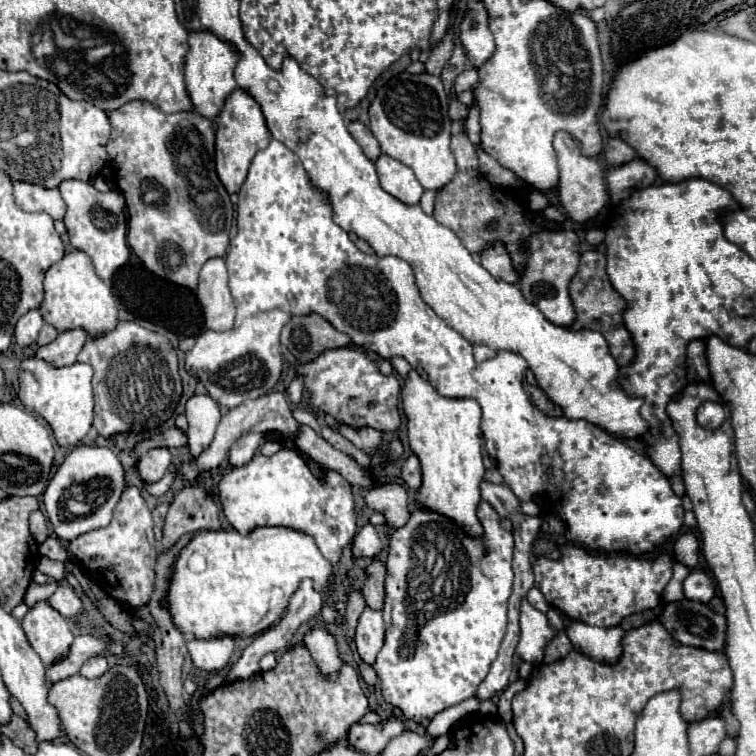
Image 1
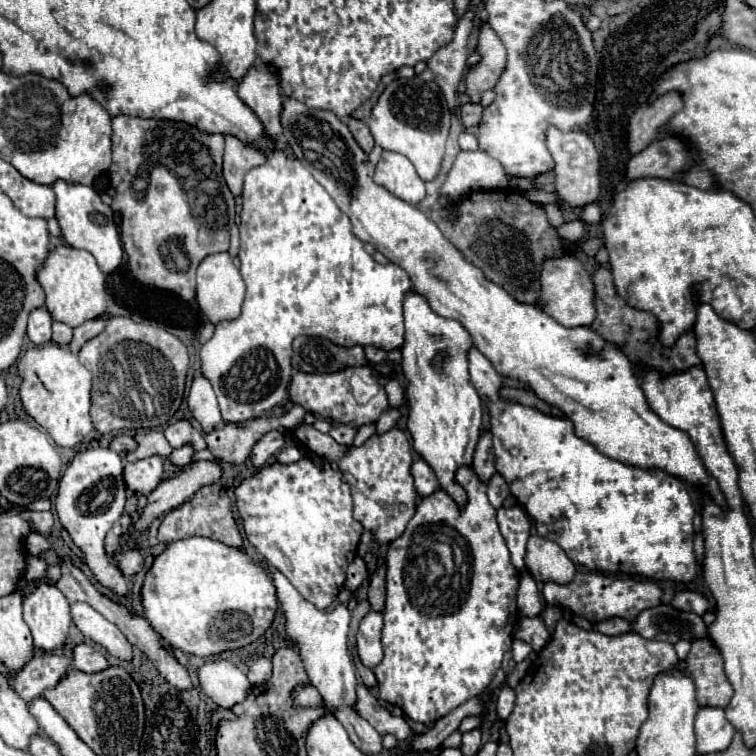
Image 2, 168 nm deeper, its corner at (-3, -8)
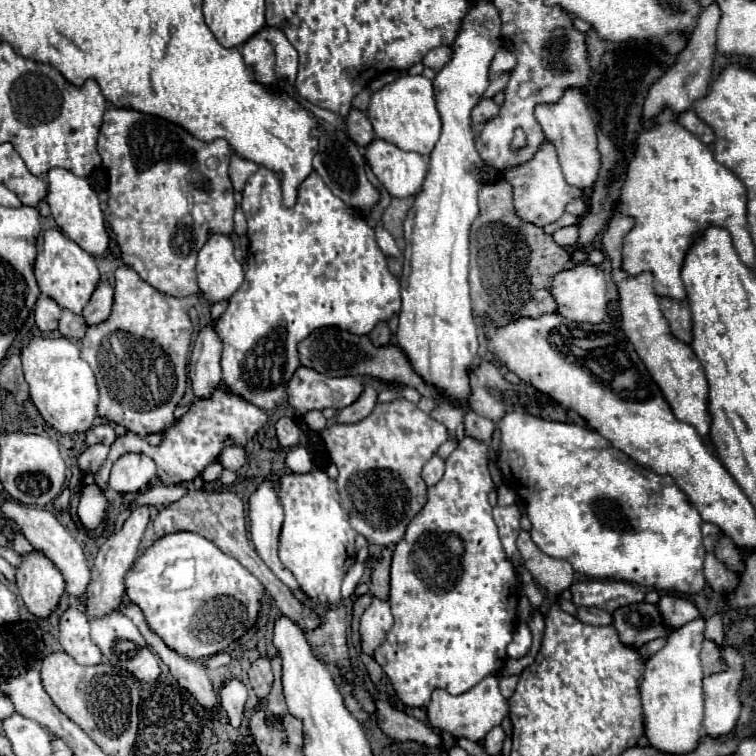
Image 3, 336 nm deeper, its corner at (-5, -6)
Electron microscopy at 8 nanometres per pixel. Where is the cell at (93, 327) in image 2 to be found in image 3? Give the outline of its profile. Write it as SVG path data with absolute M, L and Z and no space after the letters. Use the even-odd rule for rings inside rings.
M101 280L95 294L91 296L89 304L83 310L83 320L85 320L87 326L101 324L101 322L105 322L109 318L111 306L113 306L113 296L115 296L113 288L105 280Z

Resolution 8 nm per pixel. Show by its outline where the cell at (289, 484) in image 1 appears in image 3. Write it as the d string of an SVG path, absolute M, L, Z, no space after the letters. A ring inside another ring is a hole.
M311 470L307 474L281 474L277 498L285 510L285 520L279 534L279 558L287 570L293 572L303 592L317 606L335 606L341 602L341 582L347 568L355 563L355 538L357 532L349 526L349 514L341 508L337 482L325 470Z

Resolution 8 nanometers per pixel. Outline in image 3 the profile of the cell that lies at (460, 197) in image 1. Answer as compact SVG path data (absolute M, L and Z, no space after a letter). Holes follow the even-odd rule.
M507 180L485 182L479 190L479 216L471 226L471 300L477 326L481 318L489 314L495 324L505 326L511 318L557 312L555 300L549 294L551 278L559 270L567 270L573 264L569 252L555 244L553 236L545 234L543 228L529 224L517 216L513 206L513 188Z

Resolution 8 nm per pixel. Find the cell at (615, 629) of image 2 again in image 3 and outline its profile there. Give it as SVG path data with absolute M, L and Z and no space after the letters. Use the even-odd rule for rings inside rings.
M579 608L577 610L577 618L585 624L593 624L593 626L609 626L613 624L613 616L605 610L599 608Z

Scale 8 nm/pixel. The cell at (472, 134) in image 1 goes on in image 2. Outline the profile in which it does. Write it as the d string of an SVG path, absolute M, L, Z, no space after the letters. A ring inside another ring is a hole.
M485 24L479 32L477 52L481 54L481 62L473 66L465 76L465 92L469 94L471 102L479 102L485 90L495 88L501 72L505 70L505 46L489 24Z

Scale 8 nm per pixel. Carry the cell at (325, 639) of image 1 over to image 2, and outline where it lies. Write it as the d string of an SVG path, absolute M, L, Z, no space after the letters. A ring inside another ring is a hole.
M259 560L261 568L269 572L269 578L275 584L277 600L285 612L285 630L291 640L299 644L299 654L305 666L305 672L313 686L321 692L327 708L335 714L335 718L345 726L349 732L351 742L361 748L367 754L379 754L381 752L381 736L379 732L355 712L355 666L347 650L347 632L349 632L349 608L345 604L337 604L331 612L317 610L311 602L307 602L297 588L275 568L271 568L265 560Z

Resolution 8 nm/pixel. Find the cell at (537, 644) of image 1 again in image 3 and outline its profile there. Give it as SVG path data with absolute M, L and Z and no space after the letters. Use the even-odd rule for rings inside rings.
M520 622L514 630L511 644L507 646L507 656L509 658L521 658L523 654L527 654L531 644L532 635L528 625L525 622Z

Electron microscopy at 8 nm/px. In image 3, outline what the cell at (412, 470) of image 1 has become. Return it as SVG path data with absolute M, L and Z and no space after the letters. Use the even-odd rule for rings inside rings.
M435 454L435 456L423 466L421 478L425 480L427 486L435 486L435 484L443 478L443 472L445 472L445 462Z

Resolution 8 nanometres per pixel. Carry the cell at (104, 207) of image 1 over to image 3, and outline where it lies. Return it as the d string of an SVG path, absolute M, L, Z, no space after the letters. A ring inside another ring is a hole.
M65 168L49 170L47 184L49 184L47 202L51 206L51 214L57 226L61 228L61 232L67 234L75 244L79 244L93 258L105 258L109 254L109 234L105 228L105 218L99 206L99 198L91 188L91 184L85 178L79 178Z

